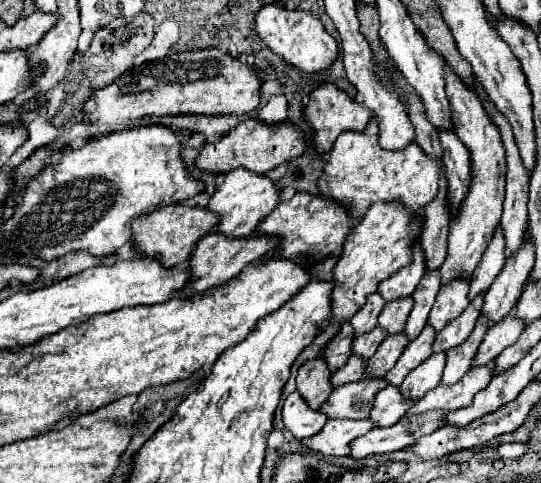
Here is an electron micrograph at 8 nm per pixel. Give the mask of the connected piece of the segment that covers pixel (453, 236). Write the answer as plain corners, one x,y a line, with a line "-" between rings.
444,62
446,70
446,96
450,98
450,108
454,110
454,128
458,138
466,144
472,158
472,182
468,196
458,208
456,220
450,224
448,236
448,256
440,268
442,286
454,280
468,280
476,270
490,238
494,236
494,226
500,222
502,202
504,202
504,178
506,178
506,158
504,158
504,144
498,128
494,126
492,118
484,110
484,100
480,98
478,90
464,84
456,72

